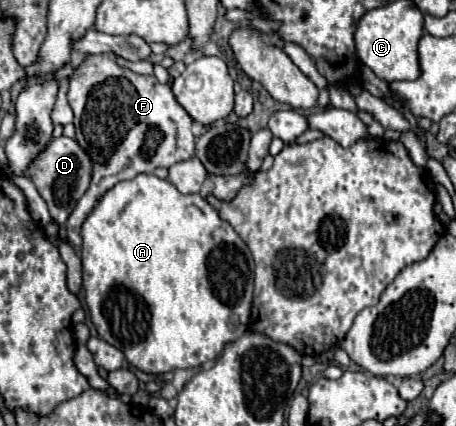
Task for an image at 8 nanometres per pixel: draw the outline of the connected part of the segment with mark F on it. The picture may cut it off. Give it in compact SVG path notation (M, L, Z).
M114 54L86 56L84 64L76 68L76 72L70 76L68 102L70 102L70 108L74 110L74 128L76 128L74 140L86 150L86 154L92 160L90 186L86 194L82 194L82 198L76 202L66 222L70 244L74 248L80 248L82 222L94 210L102 194L112 190L122 180L136 178L138 174L152 174L156 168L170 168L172 164L184 162L186 158L194 158L194 136L192 136L192 118L174 100L172 90L166 84L160 84L154 76L142 76L142 74L130 72L128 68L120 68L114 62Z

